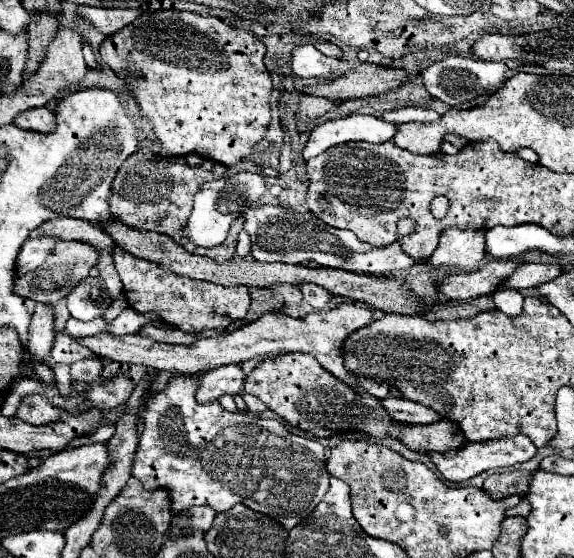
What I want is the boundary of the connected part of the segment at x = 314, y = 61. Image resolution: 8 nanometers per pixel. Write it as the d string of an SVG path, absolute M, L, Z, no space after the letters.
M313 45L297 47L291 55L291 69L299 77L313 77L313 79L329 77L339 67L339 63L341 63L339 59L323 55Z

